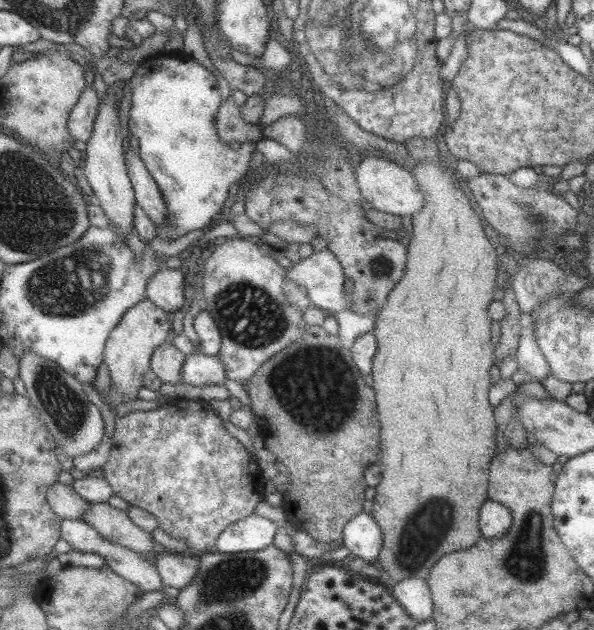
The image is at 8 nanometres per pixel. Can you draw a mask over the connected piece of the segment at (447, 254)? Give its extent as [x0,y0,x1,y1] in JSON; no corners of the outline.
[370,156,501,589]

